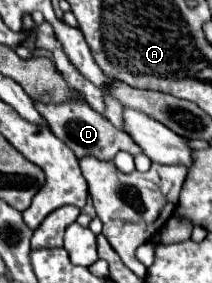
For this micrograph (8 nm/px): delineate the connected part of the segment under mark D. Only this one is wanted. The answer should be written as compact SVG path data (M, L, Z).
M68 101L64 105L44 105L44 103L34 103L36 109L40 109L40 115L48 121L52 133L62 139L78 159L82 157L96 157L102 161L112 161L118 151L126 151L130 155L140 155L142 149L128 137L128 133L116 129L106 117L96 113L86 105L86 101Z

